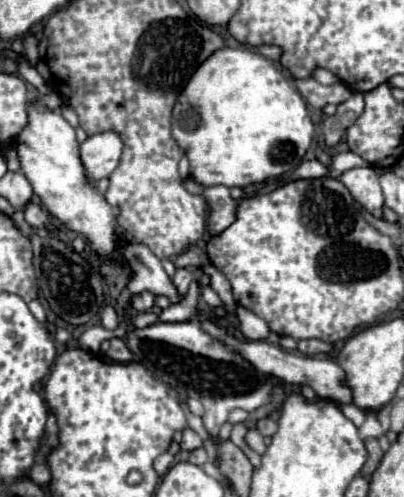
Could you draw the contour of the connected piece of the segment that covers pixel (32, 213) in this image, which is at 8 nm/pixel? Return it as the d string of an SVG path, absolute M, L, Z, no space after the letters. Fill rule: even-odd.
M26 203L26 207L24 207L24 219L34 227L34 229L38 229L38 227L46 227L46 229L54 229L54 225L50 223L50 219L48 219L48 213L38 205L38 203Z

